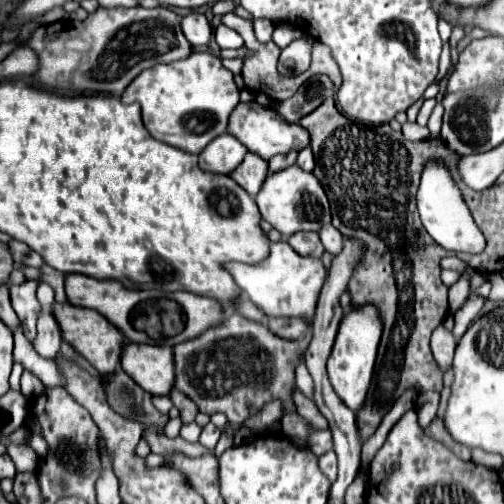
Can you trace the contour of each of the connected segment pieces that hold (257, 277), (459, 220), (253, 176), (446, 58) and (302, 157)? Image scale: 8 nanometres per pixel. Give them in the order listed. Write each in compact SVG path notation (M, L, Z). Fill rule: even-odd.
M272 242L270 254L258 264L224 264L236 286L248 296L268 318L304 318L312 320L320 288L326 280L326 268L320 260L296 254L288 242Z
M430 160L422 172L422 182L416 194L416 204L418 204L418 214L420 220L426 228L426 232L448 252L470 252L470 254L478 254L484 250L486 240L482 236L482 232L478 230L478 226L474 224L470 210L466 206L466 202L460 196L460 190L456 186L456 182L450 178L448 170L444 168L442 162L438 160Z
M252 152L246 154L246 160L230 174L250 196L256 196L262 190L262 184L268 176L268 162Z
M444 44L444 50L442 50L442 56L440 56L440 70L438 70L438 76L436 76L436 84L448 74L448 70L454 68L454 62L452 62L452 56L450 56L450 48L448 44Z
M304 148L302 152L298 152L298 166L306 172L312 172L314 168L314 156L312 156L312 150L310 148Z

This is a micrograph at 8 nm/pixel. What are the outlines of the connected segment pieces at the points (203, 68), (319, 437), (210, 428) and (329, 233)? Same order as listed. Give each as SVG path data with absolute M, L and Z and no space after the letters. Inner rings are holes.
M192 52L184 60L158 64L136 76L126 88L122 102L138 102L142 106L144 126L156 140L200 154L210 140L226 132L228 118L238 106L238 86L218 56Z
M316 430L312 436L310 436L310 442L308 446L312 446L312 452L316 456L322 456L330 450L334 450L334 442L332 442L332 432L330 430Z
M208 422L208 424L202 428L200 444L202 444L202 446L206 446L206 448L214 448L214 446L216 446L216 442L218 442L218 438L220 438L220 430L218 430L212 422Z
M328 224L328 226L324 226L324 228L320 230L320 240L322 240L326 252L330 252L332 256L338 256L338 252L340 252L342 246L344 246L342 234L340 234L332 224Z

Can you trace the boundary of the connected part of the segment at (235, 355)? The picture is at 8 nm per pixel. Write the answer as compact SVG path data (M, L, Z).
M230 314L224 326L206 330L196 340L174 346L176 382L174 388L194 400L204 414L224 412L226 418L240 426L248 416L256 414L270 400L284 400L284 412L292 412L294 366L298 356L310 344L310 334L304 340L278 340L260 322L252 322L240 314Z

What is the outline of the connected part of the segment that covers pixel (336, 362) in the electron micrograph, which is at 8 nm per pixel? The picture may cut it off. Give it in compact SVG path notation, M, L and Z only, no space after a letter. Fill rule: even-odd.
M374 306L356 308L356 310L348 312L348 316L344 316L340 322L336 342L334 342L332 354L328 358L328 378L330 378L330 384L332 384L334 392L338 394L338 398L354 412L360 412L362 404L366 400L380 334L382 334L382 322L380 322L378 310Z

